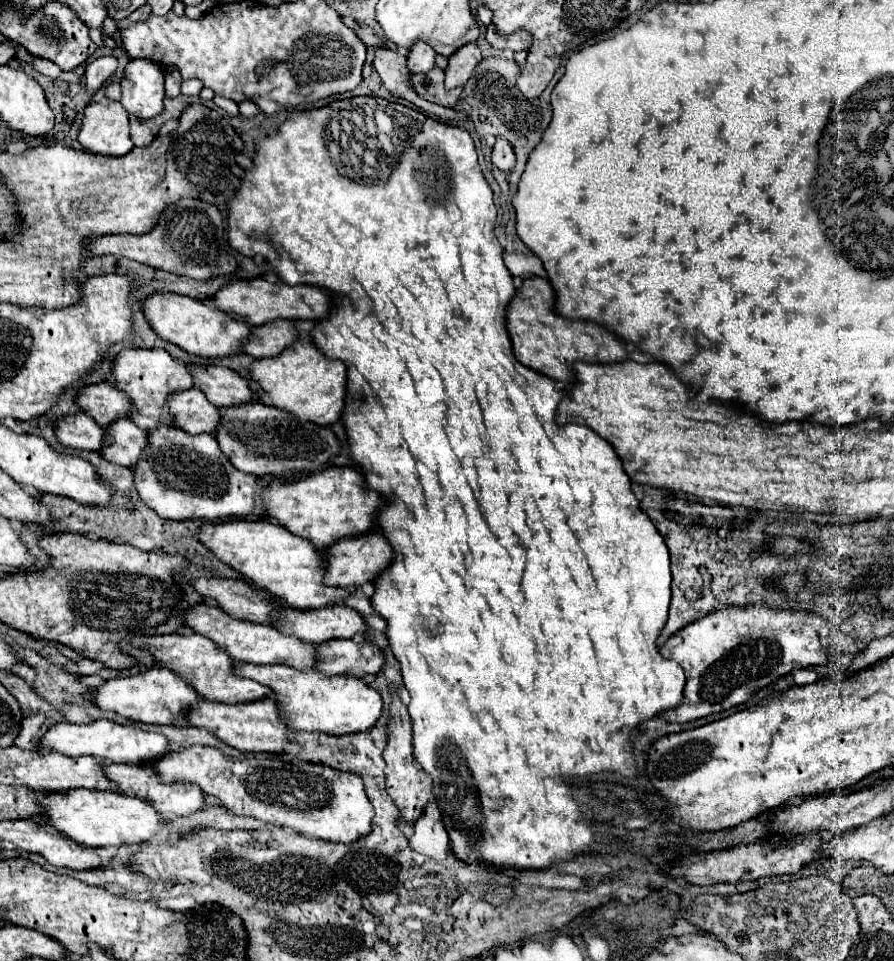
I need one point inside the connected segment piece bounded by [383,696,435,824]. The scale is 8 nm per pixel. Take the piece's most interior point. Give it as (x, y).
(410, 788)

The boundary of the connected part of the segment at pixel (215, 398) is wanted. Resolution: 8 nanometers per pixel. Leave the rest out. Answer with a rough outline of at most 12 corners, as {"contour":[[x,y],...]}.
{"contour":[[191,366],[215,406],[257,402],[247,378],[223,366]]}

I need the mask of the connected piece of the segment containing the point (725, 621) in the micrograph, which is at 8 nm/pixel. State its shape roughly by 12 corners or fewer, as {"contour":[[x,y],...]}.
{"contour":[[725,606],[661,648],[685,724],[829,662],[815,612]]}

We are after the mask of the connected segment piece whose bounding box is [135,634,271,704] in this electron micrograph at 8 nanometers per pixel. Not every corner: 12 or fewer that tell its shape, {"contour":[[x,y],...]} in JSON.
{"contour":[[201,634],[139,635],[159,664],[207,700],[271,696],[233,674],[223,646]]}

